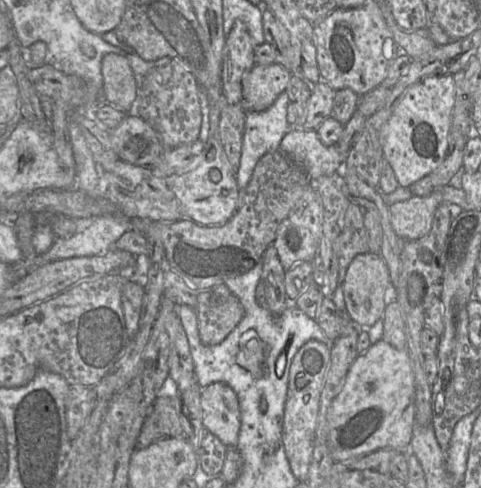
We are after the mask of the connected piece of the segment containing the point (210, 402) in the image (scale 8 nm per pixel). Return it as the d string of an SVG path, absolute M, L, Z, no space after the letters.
M215 382L201 392L202 423L228 448L236 448L241 426L237 395L226 383Z

